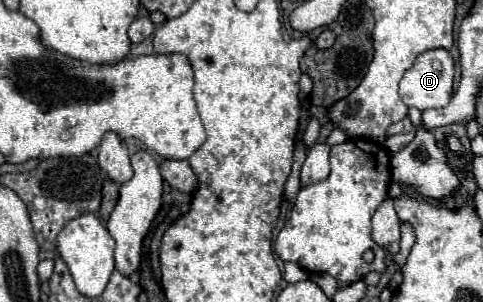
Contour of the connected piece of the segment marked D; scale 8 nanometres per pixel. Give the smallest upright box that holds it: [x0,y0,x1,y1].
[399,49,455,109]

